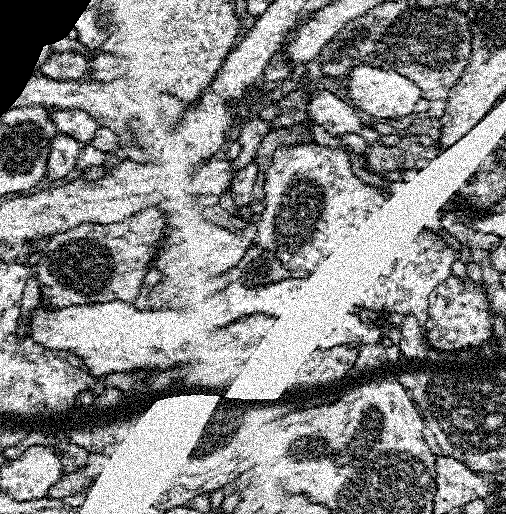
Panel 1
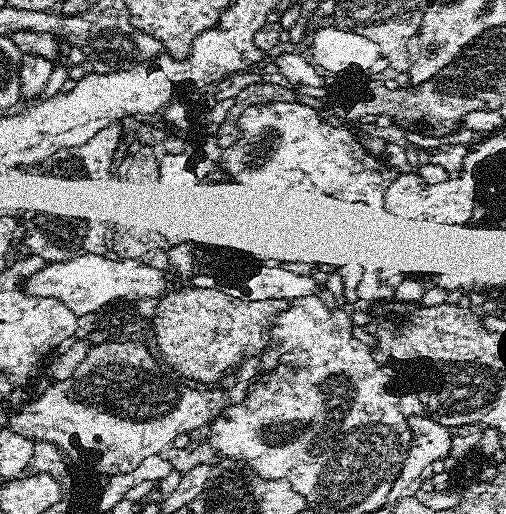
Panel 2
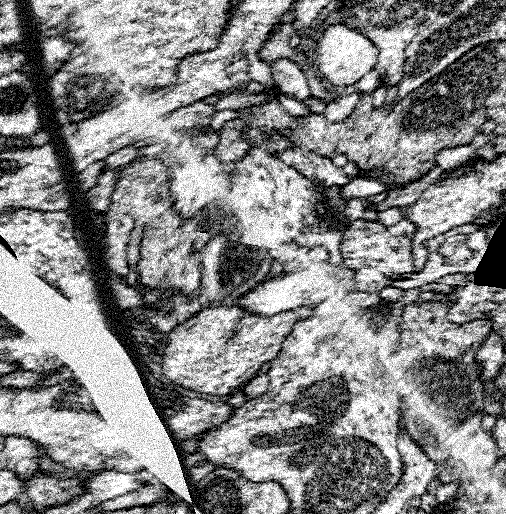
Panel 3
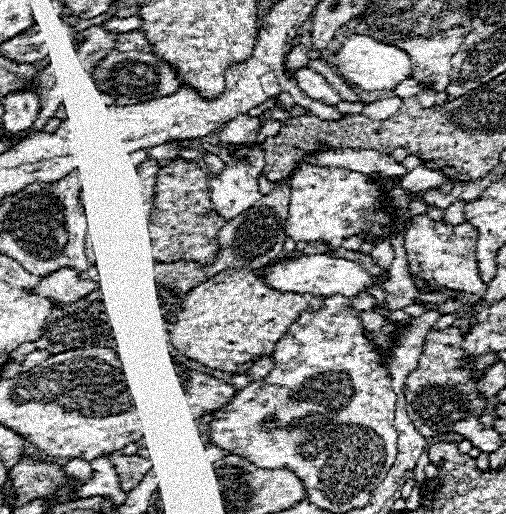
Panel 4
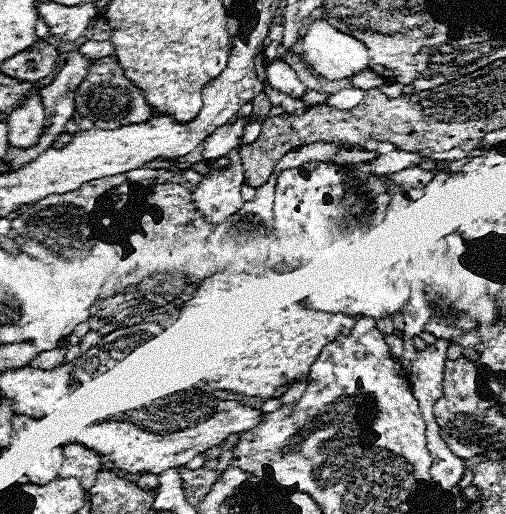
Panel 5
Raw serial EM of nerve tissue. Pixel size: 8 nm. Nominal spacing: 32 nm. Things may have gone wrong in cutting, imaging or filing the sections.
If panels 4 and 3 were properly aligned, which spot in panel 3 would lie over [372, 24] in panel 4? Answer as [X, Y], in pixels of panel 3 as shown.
[347, 11]

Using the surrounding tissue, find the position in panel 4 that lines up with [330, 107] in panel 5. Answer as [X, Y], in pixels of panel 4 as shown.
[363, 116]

